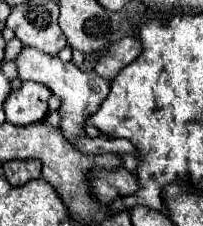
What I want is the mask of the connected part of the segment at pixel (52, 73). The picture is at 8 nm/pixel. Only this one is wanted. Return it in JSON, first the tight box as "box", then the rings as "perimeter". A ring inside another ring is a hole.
{"box":[16,47,136,155],"perimeter":[[[22,47],[20,55],[16,57],[16,69],[18,69],[18,77],[22,81],[38,81],[42,85],[46,85],[54,95],[62,97],[62,121],[60,121],[60,129],[64,133],[64,137],[76,145],[82,153],[92,153],[92,155],[100,155],[100,153],[132,153],[136,155],[136,147],[128,141],[128,139],[108,139],[104,135],[90,139],[84,133],[84,121],[88,119],[88,115],[92,115],[100,103],[106,99],[106,95],[110,93],[110,81],[102,79],[100,75],[96,75],[94,71],[82,71],[78,69],[72,61],[64,63],[58,57],[46,55],[34,47]]]}

